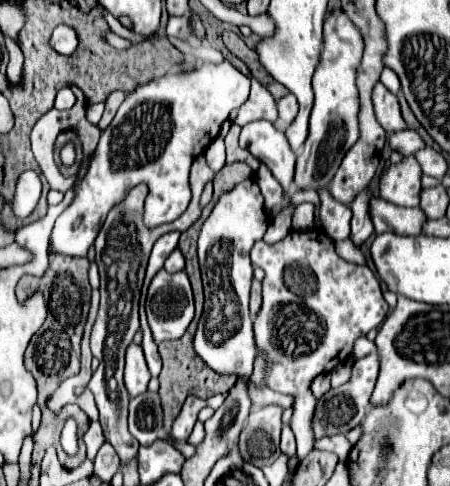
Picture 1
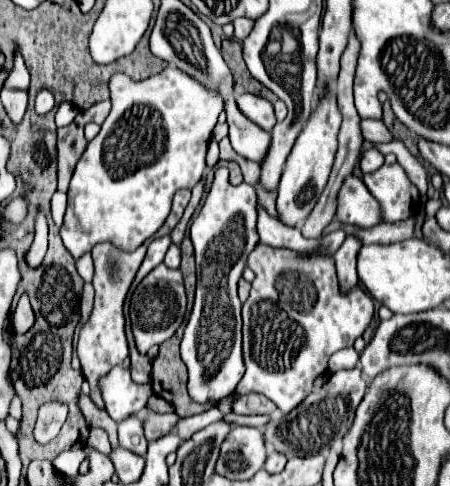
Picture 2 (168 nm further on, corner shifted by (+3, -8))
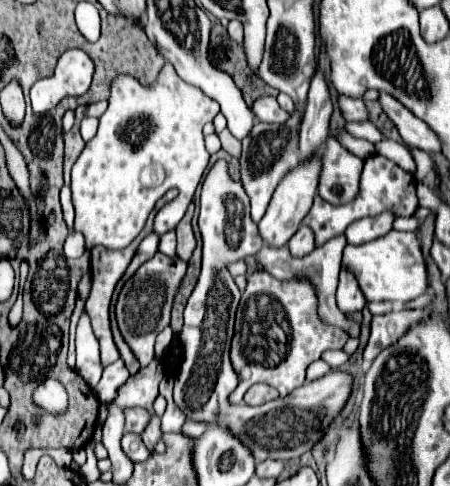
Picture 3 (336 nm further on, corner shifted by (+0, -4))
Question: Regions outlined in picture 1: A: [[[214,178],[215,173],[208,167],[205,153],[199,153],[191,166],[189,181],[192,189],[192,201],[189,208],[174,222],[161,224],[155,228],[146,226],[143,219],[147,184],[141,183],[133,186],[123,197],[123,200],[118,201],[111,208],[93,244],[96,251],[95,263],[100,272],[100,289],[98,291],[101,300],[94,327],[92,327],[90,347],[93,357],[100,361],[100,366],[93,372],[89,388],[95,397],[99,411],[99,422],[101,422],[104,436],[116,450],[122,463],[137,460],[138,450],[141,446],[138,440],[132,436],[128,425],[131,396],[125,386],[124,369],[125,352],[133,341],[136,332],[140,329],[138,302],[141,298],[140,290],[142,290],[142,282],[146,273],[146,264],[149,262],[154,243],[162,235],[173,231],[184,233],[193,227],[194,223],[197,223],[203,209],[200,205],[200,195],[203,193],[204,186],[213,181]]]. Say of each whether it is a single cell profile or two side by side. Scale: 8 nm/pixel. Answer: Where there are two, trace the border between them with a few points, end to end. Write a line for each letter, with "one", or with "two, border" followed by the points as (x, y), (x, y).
A: one

